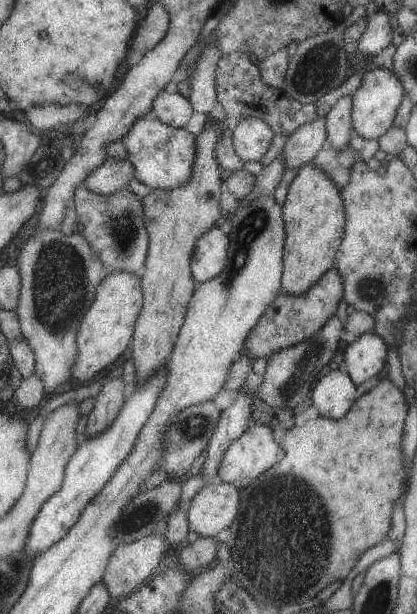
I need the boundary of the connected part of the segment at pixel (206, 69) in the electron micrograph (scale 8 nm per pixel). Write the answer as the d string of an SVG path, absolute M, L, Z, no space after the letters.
M211 48L203 50L201 58L195 64L193 74L189 74L189 104L193 114L205 114L215 106L217 92L215 92L215 66L221 58L221 52Z

